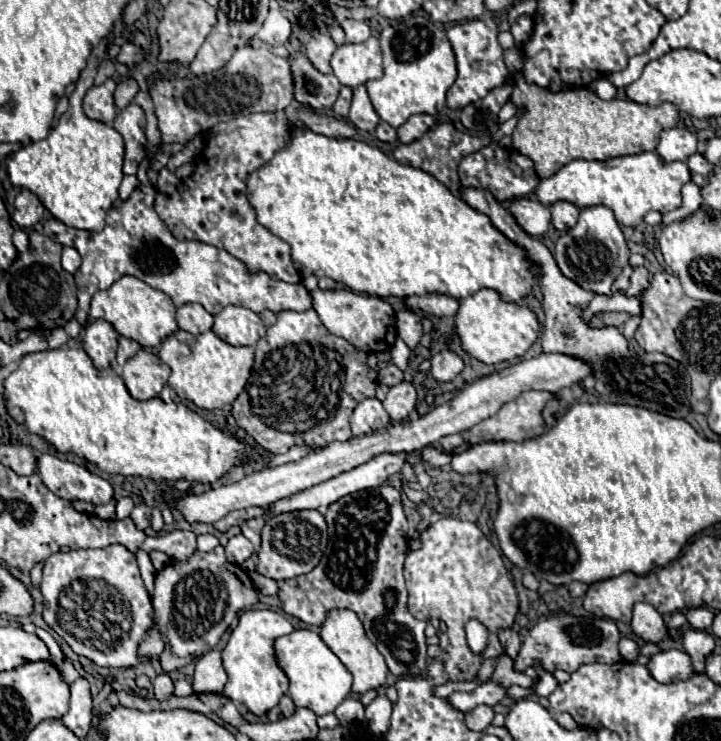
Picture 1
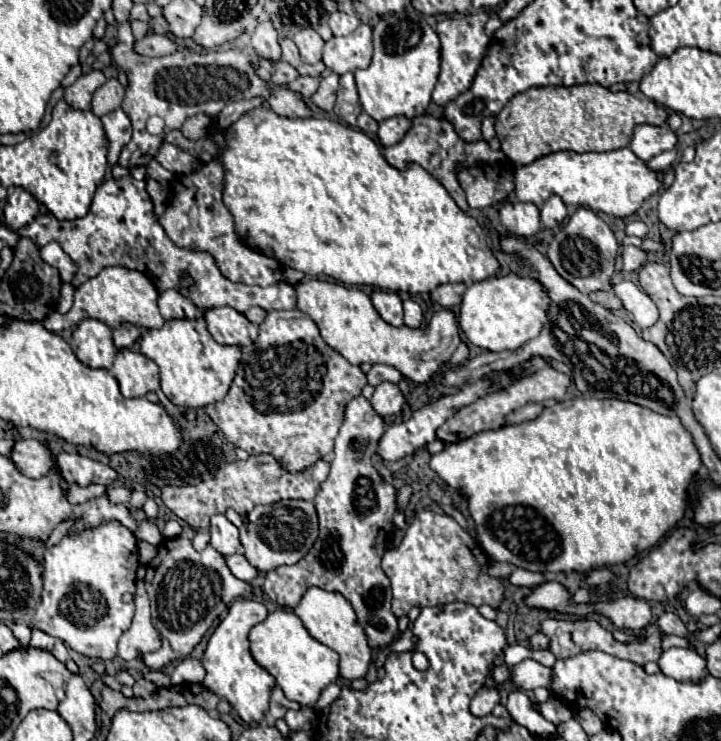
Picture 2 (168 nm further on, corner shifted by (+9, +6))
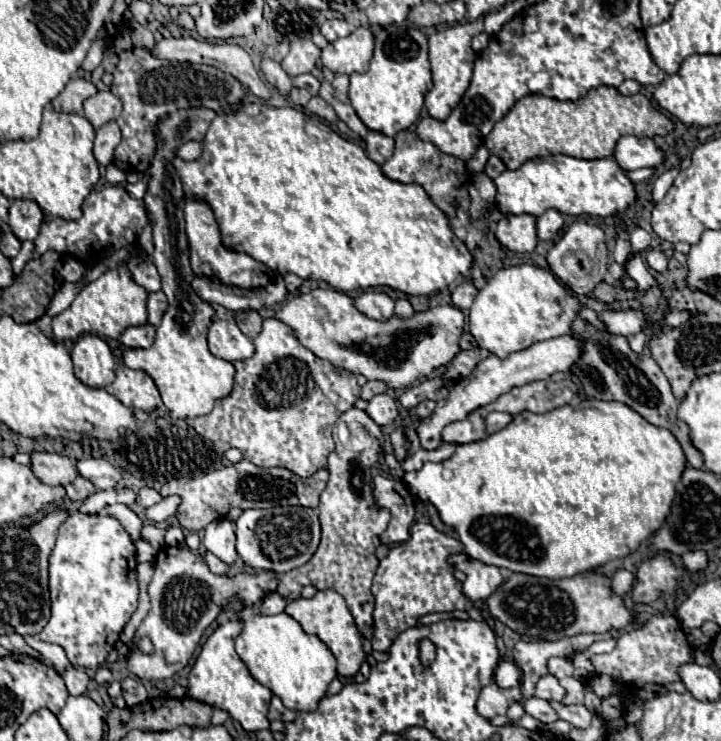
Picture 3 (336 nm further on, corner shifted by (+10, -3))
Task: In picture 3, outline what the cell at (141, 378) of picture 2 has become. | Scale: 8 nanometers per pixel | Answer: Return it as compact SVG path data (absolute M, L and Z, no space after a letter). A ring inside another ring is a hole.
M125 365L117 367L117 377L111 385L113 395L129 409L141 409L151 413L161 405L159 391L153 379L145 371L133 371Z

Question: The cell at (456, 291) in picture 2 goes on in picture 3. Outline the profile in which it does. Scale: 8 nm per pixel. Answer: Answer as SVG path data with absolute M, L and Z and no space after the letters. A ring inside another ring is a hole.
M465 281L461 283L455 291L453 291L453 305L459 309L469 309L473 305L473 299L477 297L477 287L473 285L473 281Z

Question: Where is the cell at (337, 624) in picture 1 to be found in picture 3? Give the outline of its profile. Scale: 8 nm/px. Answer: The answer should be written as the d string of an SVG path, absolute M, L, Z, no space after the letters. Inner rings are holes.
M325 589L325 591L319 591L313 599L295 599L287 605L285 613L291 615L295 621L299 621L305 633L317 635L331 649L331 653L337 659L337 673L341 677L353 677L359 671L361 663L365 661L365 653L361 647L361 635L345 605L345 599L339 593Z

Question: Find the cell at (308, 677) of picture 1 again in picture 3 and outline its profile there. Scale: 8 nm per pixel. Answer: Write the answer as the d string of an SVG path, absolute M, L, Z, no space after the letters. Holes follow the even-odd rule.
M241 607L237 619L243 625L235 645L237 655L247 665L251 675L271 689L285 707L293 711L313 711L319 705L319 699L327 693L329 683L337 677L335 657L329 647L315 635L303 631L303 627L289 617L287 613L279 615L261 615L255 607Z

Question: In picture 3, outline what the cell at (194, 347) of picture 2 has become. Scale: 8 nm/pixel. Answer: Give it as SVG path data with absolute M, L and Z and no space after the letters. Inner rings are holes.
M189 107L189 109L177 109L177 113L165 115L161 117L161 121L157 121L155 139L159 157L153 157L151 167L147 169L149 185L143 197L147 219L153 229L153 243L155 243L153 263L161 273L161 289L167 295L169 307L157 329L155 343L149 349L123 351L123 363L129 369L145 371L155 381L161 399L173 419L187 419L187 417L193 419L199 415L207 415L217 399L227 397L231 393L235 375L235 367L225 359L213 357L211 351L207 349L207 341L203 341L215 309L205 301L201 301L191 287L195 273L191 271L189 265L189 245L185 235L185 219L183 219L185 193L173 169L175 151L187 141L203 141L205 131L215 115L217 113L213 109ZM163 259L165 259L165 269L163 269Z

